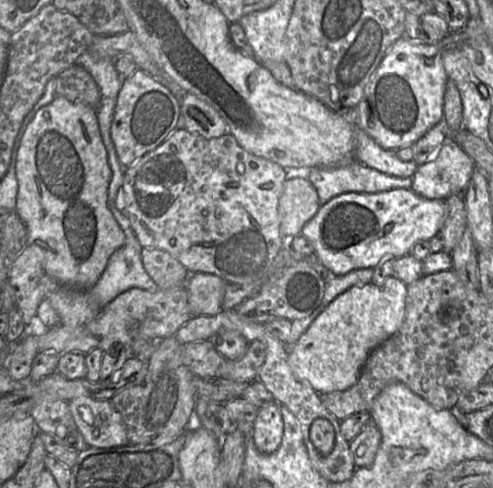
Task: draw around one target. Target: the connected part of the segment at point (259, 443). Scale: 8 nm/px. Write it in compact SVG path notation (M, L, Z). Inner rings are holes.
M270 401L258 410L250 436L261 453L269 455L277 450L283 436L283 419L277 401Z

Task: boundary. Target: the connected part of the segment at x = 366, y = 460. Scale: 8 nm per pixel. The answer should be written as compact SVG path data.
M369 420L360 433L349 442L350 451L356 468L363 468L373 463L382 435L373 420Z

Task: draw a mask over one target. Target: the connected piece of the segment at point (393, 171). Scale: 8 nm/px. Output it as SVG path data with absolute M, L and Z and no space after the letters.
M354 126L354 157L364 165L384 174L405 178L412 177L417 169L416 163L398 158L396 151L379 146L358 126Z

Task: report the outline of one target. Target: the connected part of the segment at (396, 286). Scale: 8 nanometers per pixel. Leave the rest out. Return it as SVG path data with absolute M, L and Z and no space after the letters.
M391 276L381 285L355 286L336 297L313 321L298 341L288 348L293 374L319 395L344 391L356 383L370 352L395 334L405 314L407 285Z

